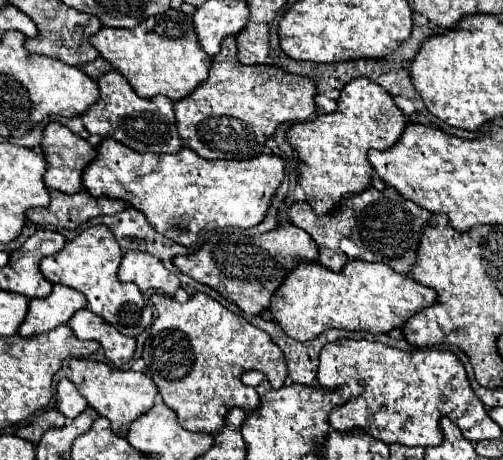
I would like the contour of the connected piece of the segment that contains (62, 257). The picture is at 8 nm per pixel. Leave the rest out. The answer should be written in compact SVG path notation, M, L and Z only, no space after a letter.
M90 226L82 230L74 240L66 242L64 250L56 256L44 258L40 272L52 284L64 284L88 298L88 308L112 324L118 332L136 338L152 322L152 306L142 298L136 284L120 284L116 278L122 260L122 250L116 244L114 234L108 226Z

